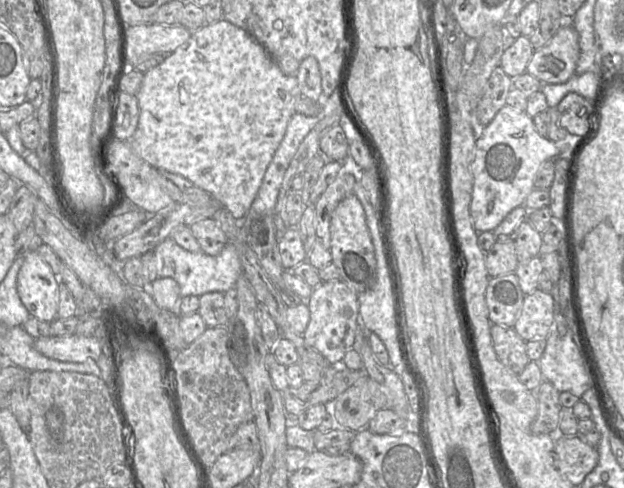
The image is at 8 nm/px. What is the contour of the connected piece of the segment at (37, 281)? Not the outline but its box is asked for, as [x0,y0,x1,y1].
[17,251,59,323]

